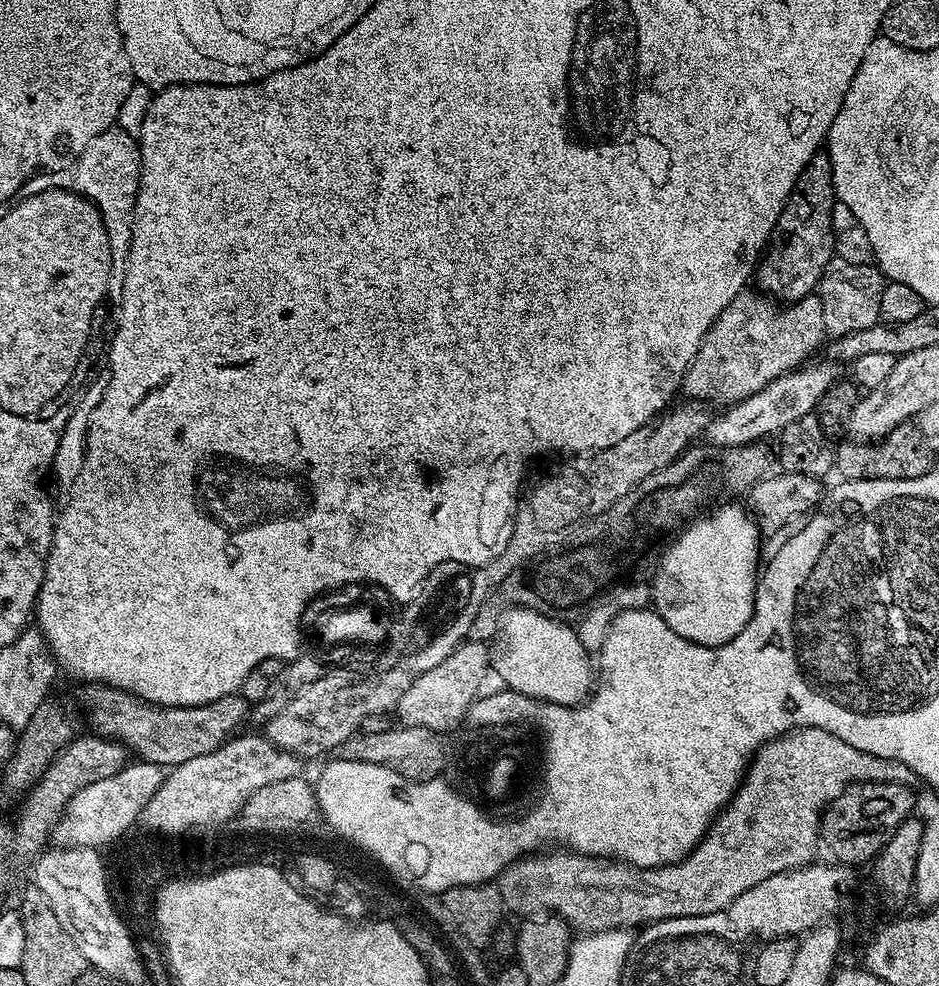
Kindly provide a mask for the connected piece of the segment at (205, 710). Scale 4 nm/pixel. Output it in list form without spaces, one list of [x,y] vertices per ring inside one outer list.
[[[92,686],[89,689],[88,701],[84,704],[88,724],[92,727],[89,729],[95,735],[118,741],[143,763],[159,764],[165,770],[190,762],[190,758],[202,758],[202,754],[216,752],[243,729],[240,727],[250,716],[248,701],[239,694],[202,706],[167,708],[161,704],[148,704],[120,688]]]

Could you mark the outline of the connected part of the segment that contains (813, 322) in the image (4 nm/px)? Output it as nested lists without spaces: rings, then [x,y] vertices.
[[[745,290],[736,296],[734,302],[730,302],[730,306],[726,306],[726,310],[722,310],[722,314],[712,323],[694,362],[688,367],[682,385],[683,395],[688,395],[685,397],[689,401],[707,402],[709,405],[735,404],[737,400],[745,400],[750,394],[762,390],[771,380],[777,380],[811,361],[815,357],[812,355],[819,350],[820,343],[822,348],[828,336],[819,295],[813,294],[789,303],[781,307],[784,308],[781,312],[776,312],[776,308],[777,301],[756,290]]]

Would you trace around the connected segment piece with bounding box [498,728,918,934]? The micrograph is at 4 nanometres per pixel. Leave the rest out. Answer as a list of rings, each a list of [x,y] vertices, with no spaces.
[[[796,728],[783,736],[767,740],[756,750],[740,787],[724,811],[713,820],[699,844],[677,864],[663,864],[661,868],[636,868],[615,858],[584,856],[571,850],[529,854],[506,866],[498,877],[503,907],[517,914],[537,912],[561,916],[569,929],[584,934],[605,932],[611,928],[636,930],[655,924],[657,920],[714,914],[729,908],[743,892],[750,890],[750,886],[758,886],[758,882],[774,874],[793,872],[795,868],[813,863],[816,844],[818,848],[821,843],[820,817],[828,803],[838,798],[838,794],[842,794],[851,784],[883,782],[912,786],[917,780],[910,766],[902,762],[878,758],[874,754],[866,754],[866,750],[854,750],[850,742],[842,742],[842,738],[834,738],[834,734],[821,728]]]

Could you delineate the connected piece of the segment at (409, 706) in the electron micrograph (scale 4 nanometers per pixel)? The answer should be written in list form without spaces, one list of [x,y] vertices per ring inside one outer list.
[[[465,642],[434,670],[426,670],[412,676],[406,694],[396,704],[395,715],[400,715],[399,723],[405,728],[425,728],[437,734],[445,734],[460,724],[464,715],[477,703],[484,684],[484,675],[489,675],[489,645],[487,643]]]

